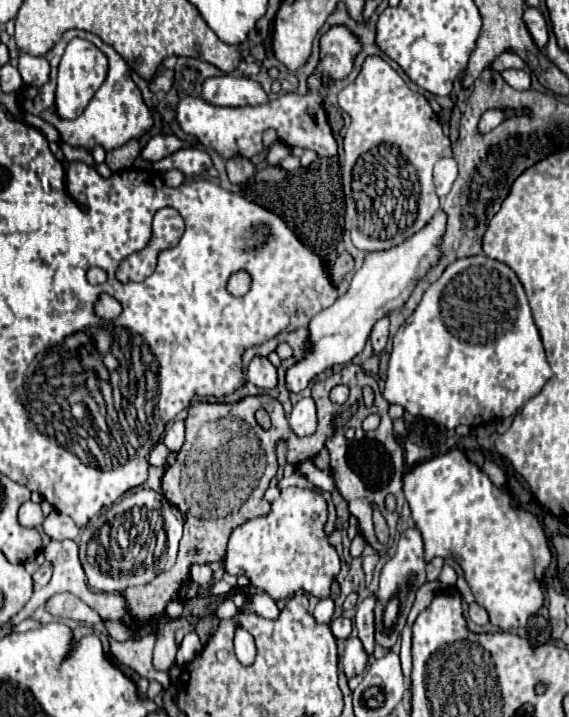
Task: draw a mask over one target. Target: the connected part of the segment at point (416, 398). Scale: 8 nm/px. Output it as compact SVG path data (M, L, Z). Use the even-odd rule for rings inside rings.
M475 255L475 257L463 257L463 259L453 261L443 271L443 275L435 283L431 283L427 287L427 291L423 293L423 297L421 297L417 309L413 311L413 315L395 333L395 337L393 337L393 351L389 355L389 365L387 365L387 379L385 379L383 397L389 403L403 405L405 411L409 411L411 415L419 415L419 417L431 419L431 421L435 421L435 423L439 423L443 427L449 427L449 429L455 429L459 425L475 427L475 425L481 425L481 423L487 423L487 421L493 421L493 419L503 419L503 417L515 415L525 405L525 401L529 401L531 397L535 397L543 389L543 385L551 379L551 375L553 373L551 373L551 367L549 367L549 363L545 359L543 341L541 341L539 329L535 325L535 319L531 315L529 303L525 299L525 289L523 289L519 277L505 263L493 261L487 255Z

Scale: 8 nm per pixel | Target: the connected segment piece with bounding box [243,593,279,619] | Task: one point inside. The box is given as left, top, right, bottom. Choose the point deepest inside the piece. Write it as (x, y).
(261, 604)

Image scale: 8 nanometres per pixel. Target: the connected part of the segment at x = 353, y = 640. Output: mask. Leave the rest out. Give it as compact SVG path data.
M351 635L347 639L347 647L343 651L343 657L341 657L341 667L343 667L343 673L347 679L351 679L353 675L361 675L367 667L367 655L365 655L365 649L361 647L361 641L357 639L357 635Z

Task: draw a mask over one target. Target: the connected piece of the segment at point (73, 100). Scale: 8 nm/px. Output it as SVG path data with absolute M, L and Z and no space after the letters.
M73 39L65 53L63 53L63 59L59 63L59 75L57 75L57 91L55 91L55 109L57 109L57 115L61 119L77 119L89 99L95 95L97 87L101 87L101 83L105 81L105 75L107 75L107 59L105 55L89 41L85 39Z

